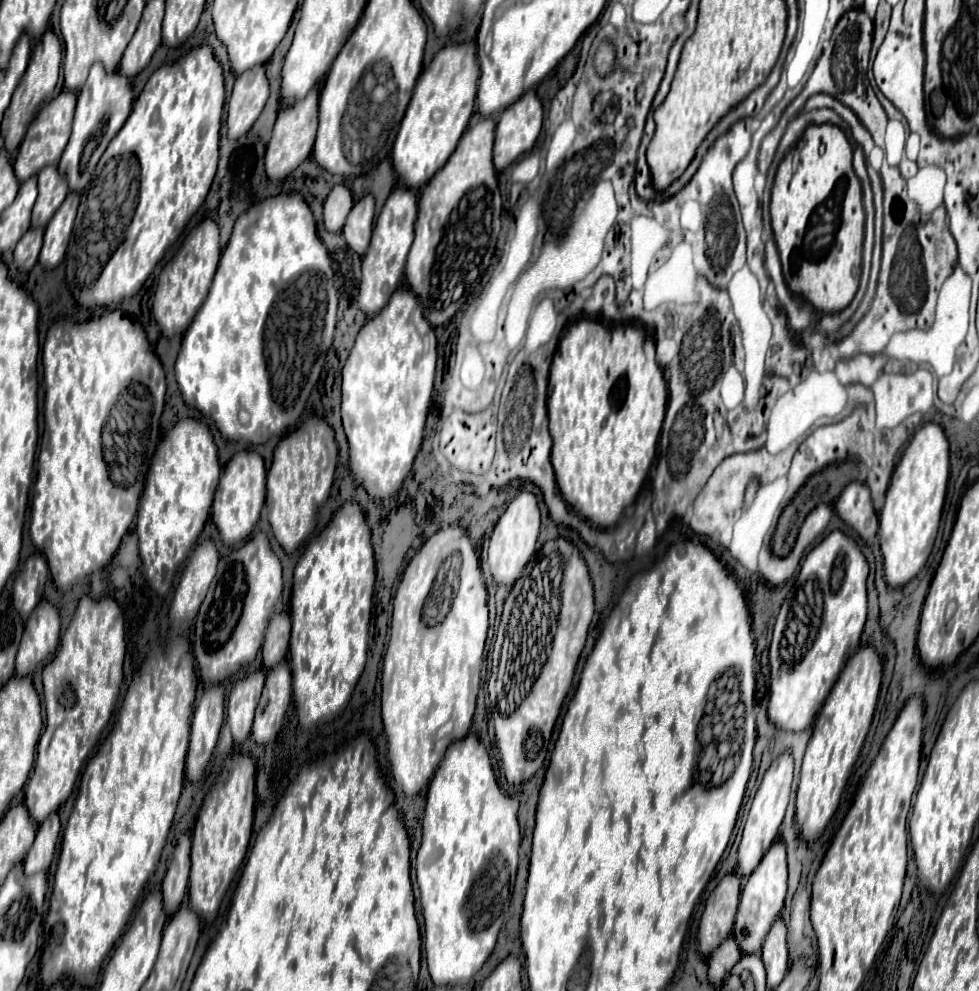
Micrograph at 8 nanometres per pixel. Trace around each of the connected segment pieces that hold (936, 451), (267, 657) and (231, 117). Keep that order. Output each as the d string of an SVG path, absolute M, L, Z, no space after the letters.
M924 423L910 437L892 473L886 501L878 513L878 539L884 555L884 577L892 587L902 587L912 581L932 551L942 515L948 473L948 439L940 425Z
M280 611L268 623L262 645L262 663L266 669L274 667L278 661L286 657L288 641L290 641L290 615L286 611Z
M256 65L236 77L230 101L228 101L228 135L232 139L242 137L258 119L268 99L268 79L264 65Z

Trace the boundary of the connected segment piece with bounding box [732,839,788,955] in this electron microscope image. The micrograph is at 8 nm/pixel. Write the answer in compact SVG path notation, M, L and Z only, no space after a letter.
M778 839L772 843L772 849L768 849L768 853L764 853L764 861L760 861L760 865L752 871L752 875L742 885L740 905L738 905L736 923L734 923L732 933L734 933L734 939L738 941L738 945L744 953L756 953L756 955L760 953L760 947L762 947L764 935L768 933L770 923L782 911L784 897L786 897L786 879L788 879L786 845Z

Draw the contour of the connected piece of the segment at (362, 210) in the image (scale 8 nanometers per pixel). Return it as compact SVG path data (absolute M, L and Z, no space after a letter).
M368 193L354 203L352 213L348 215L348 221L344 223L342 229L346 243L360 255L364 255L370 245L372 223L374 223L374 197Z

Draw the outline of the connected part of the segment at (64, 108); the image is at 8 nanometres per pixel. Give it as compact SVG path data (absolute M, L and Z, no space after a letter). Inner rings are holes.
M62 91L58 97L54 97L50 103L46 103L36 117L30 121L28 131L18 147L18 153L14 157L14 173L18 181L26 181L28 177L36 175L42 167L50 163L58 163L60 155L68 143L70 131L72 131L72 117L74 117L74 107L76 107L76 93L72 91Z

